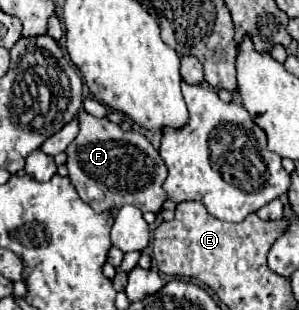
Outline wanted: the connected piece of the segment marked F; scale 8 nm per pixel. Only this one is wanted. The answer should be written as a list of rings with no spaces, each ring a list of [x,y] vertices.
[[[80,111],[80,133],[68,145],[68,177],[76,187],[82,201],[92,205],[96,213],[120,209],[130,203],[140,211],[158,213],[164,199],[168,197],[162,189],[166,181],[168,169],[160,157],[160,153],[152,147],[152,143],[136,131],[124,131],[120,125],[98,119]]]

